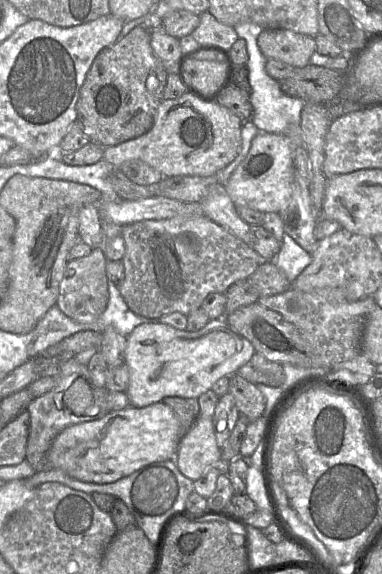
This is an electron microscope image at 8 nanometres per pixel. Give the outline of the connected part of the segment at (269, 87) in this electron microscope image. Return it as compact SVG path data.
M244 22L234 27L238 37L246 41L249 55L246 67L249 73L249 83L251 92L249 93L250 102L253 107L252 122L261 132L285 133L289 132L291 126L300 126L301 113L306 105L305 101L285 94L279 81L271 78L265 70L267 58L262 54L258 46L258 36L263 28L252 22Z

